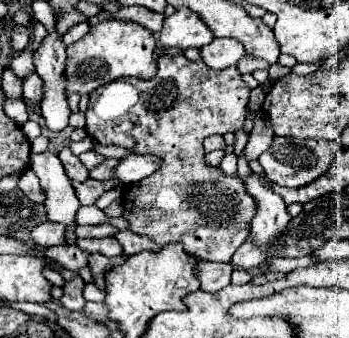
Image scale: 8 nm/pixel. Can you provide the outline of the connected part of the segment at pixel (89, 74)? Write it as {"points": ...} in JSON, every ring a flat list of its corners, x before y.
{"points":[[107,19,91,25,89,33,83,35,79,41,67,47,67,59,65,59,65,95,71,93,91,93,97,87,121,79,121,77,139,77,139,79,151,79,155,75,157,63,153,59,155,51,155,39,151,31,145,27,121,21,121,19]]}

